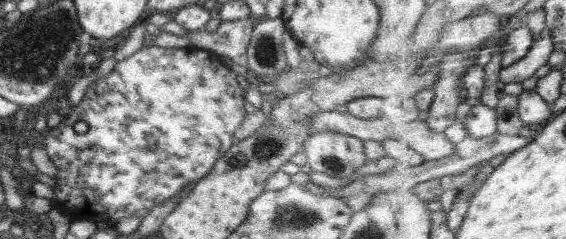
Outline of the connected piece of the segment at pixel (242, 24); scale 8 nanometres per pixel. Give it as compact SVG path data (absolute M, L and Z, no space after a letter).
M249 16L241 20L221 21L216 31L190 32L188 37L181 37L168 32L152 29L153 46L163 48L195 47L218 54L221 58L227 56L239 66L248 66L247 47L255 25L255 18Z

